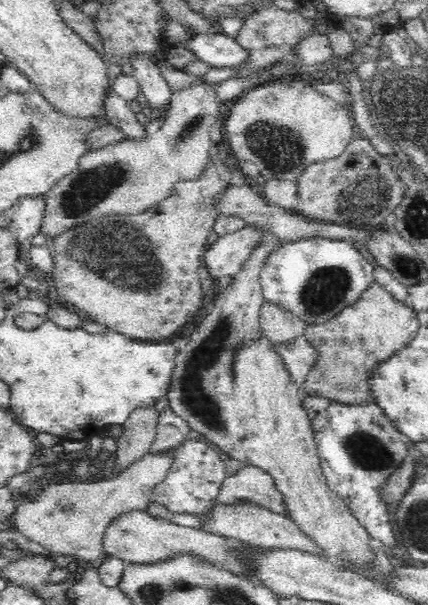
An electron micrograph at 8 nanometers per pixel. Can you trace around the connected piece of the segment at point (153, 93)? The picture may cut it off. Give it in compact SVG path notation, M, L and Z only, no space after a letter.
M142 52L132 55L130 64L132 76L138 82L139 89L142 90L150 105L154 109L160 109L165 115L173 90L160 74L159 67Z

